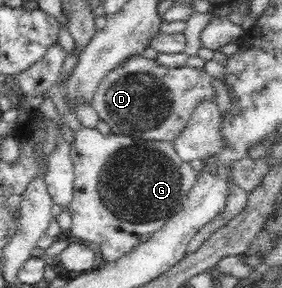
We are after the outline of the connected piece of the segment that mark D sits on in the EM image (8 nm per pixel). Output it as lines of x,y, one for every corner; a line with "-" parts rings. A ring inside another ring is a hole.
139,53
133,54
130,58
115,67
100,81
92,101
99,119
105,121
114,134
143,140
172,142
187,127
192,113
202,101
217,103
216,91
212,85
213,77
207,75
204,69
189,66
167,68
156,60
146,59

